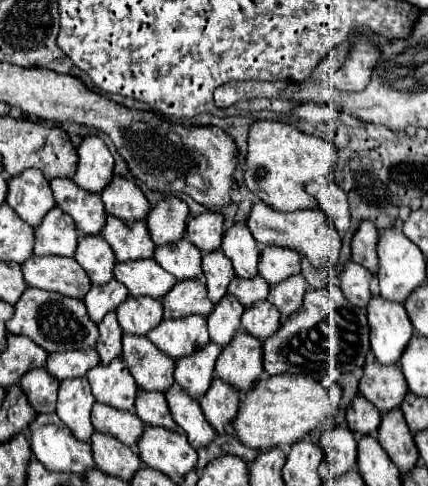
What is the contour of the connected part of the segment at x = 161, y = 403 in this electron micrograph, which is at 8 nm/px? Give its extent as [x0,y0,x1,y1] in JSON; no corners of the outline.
[136,389,178,429]

